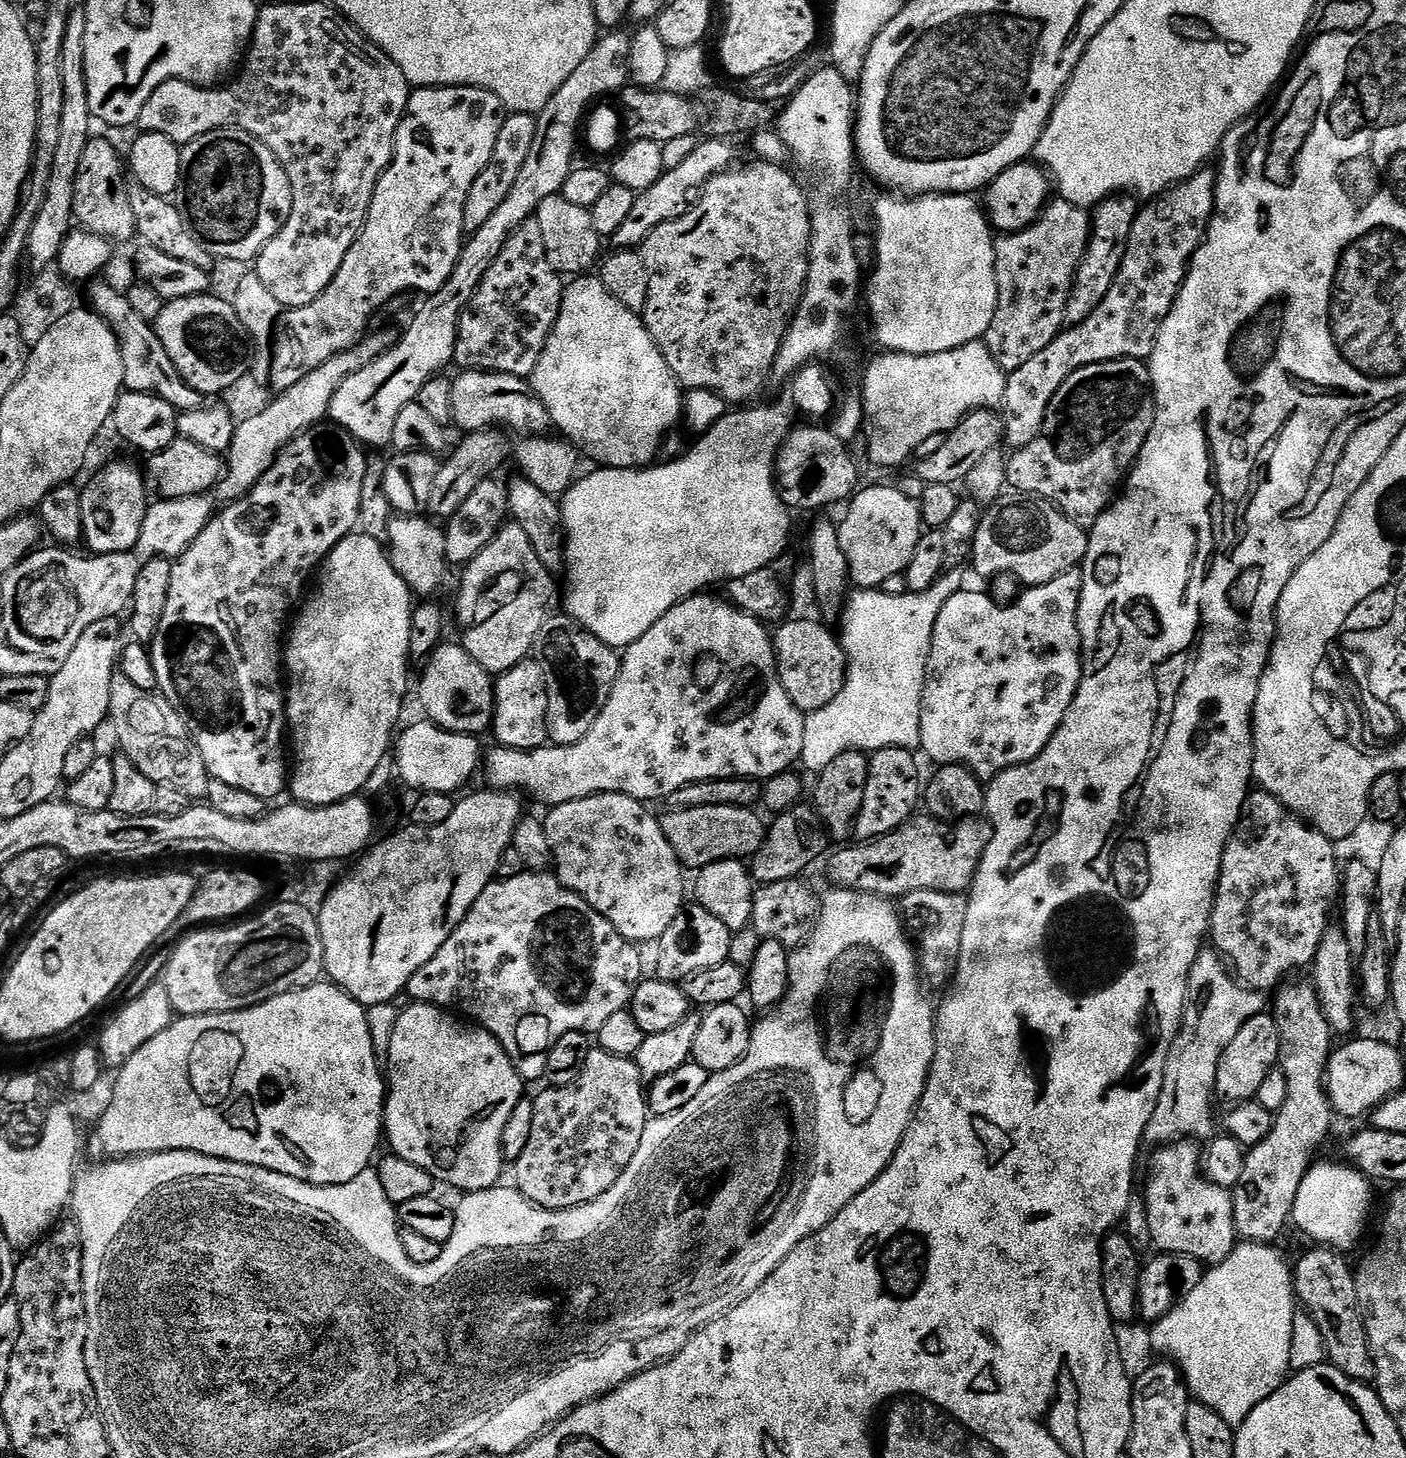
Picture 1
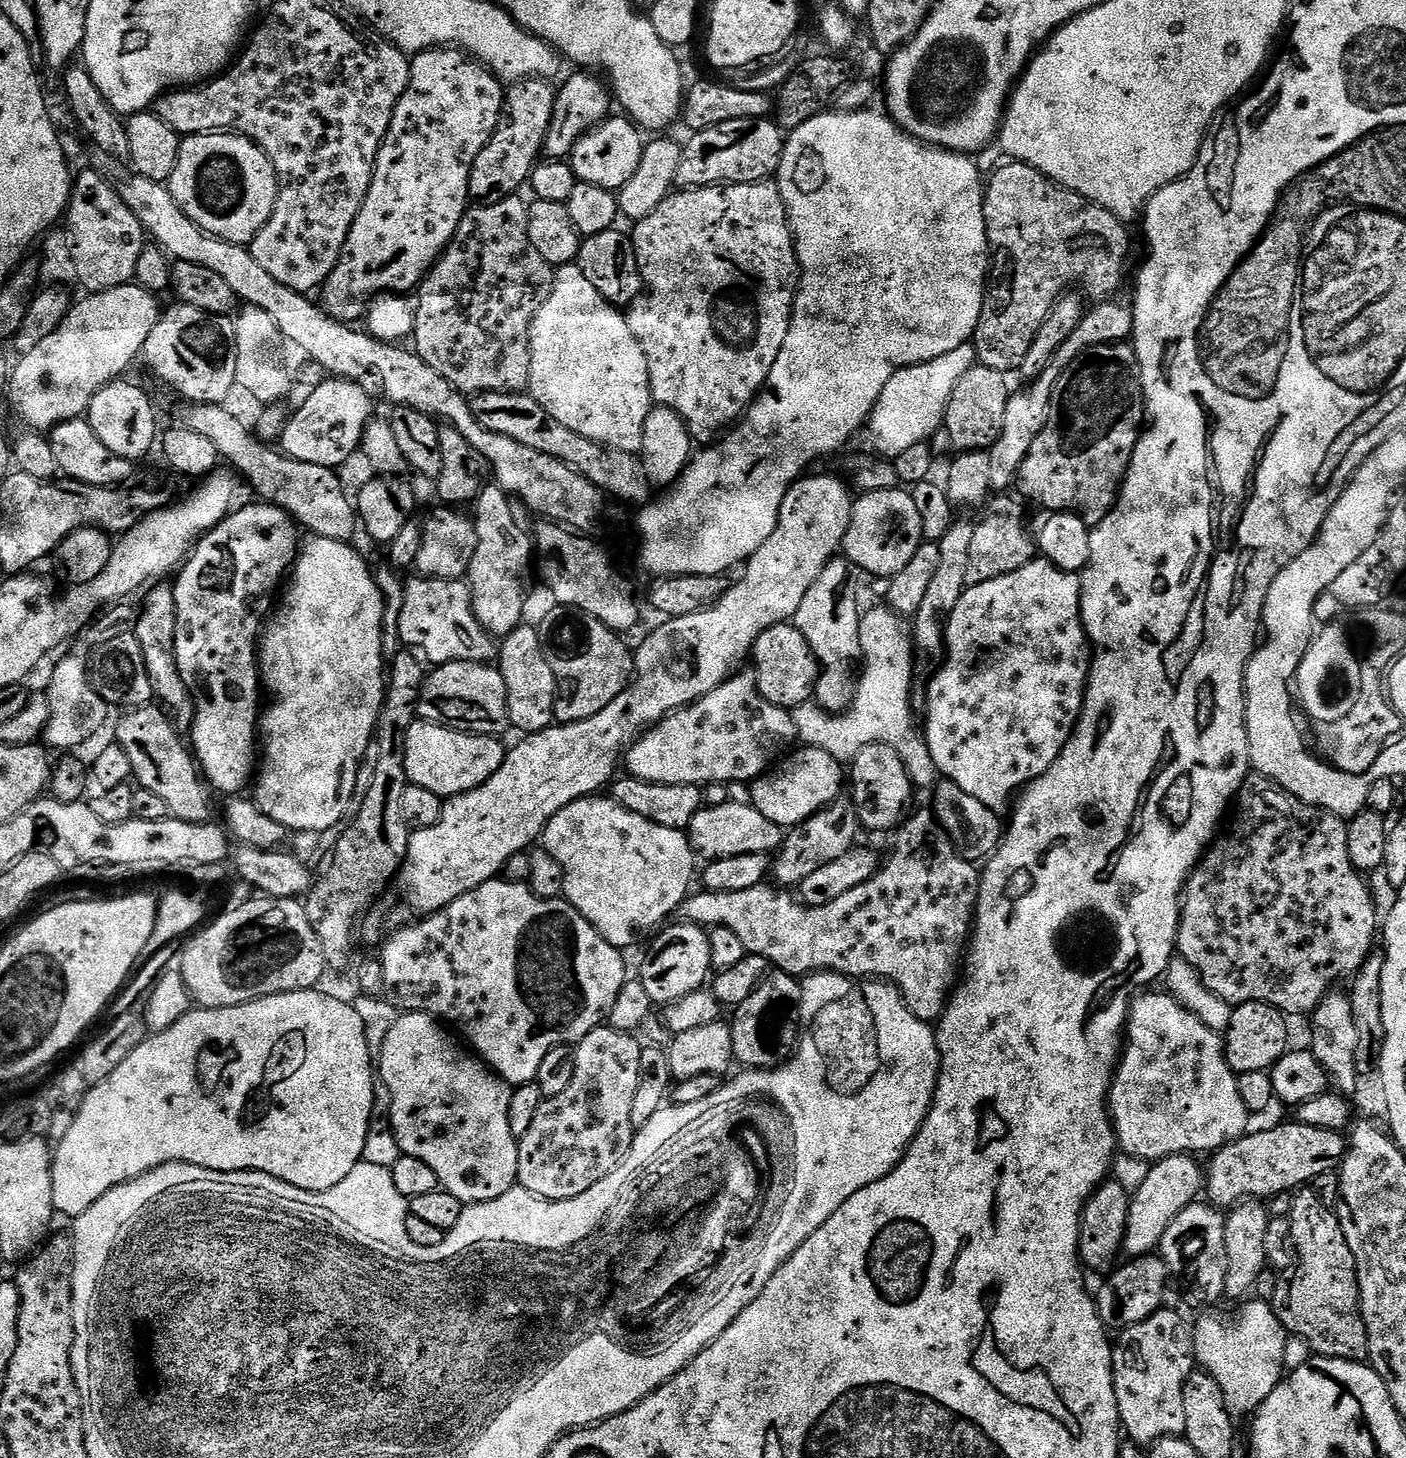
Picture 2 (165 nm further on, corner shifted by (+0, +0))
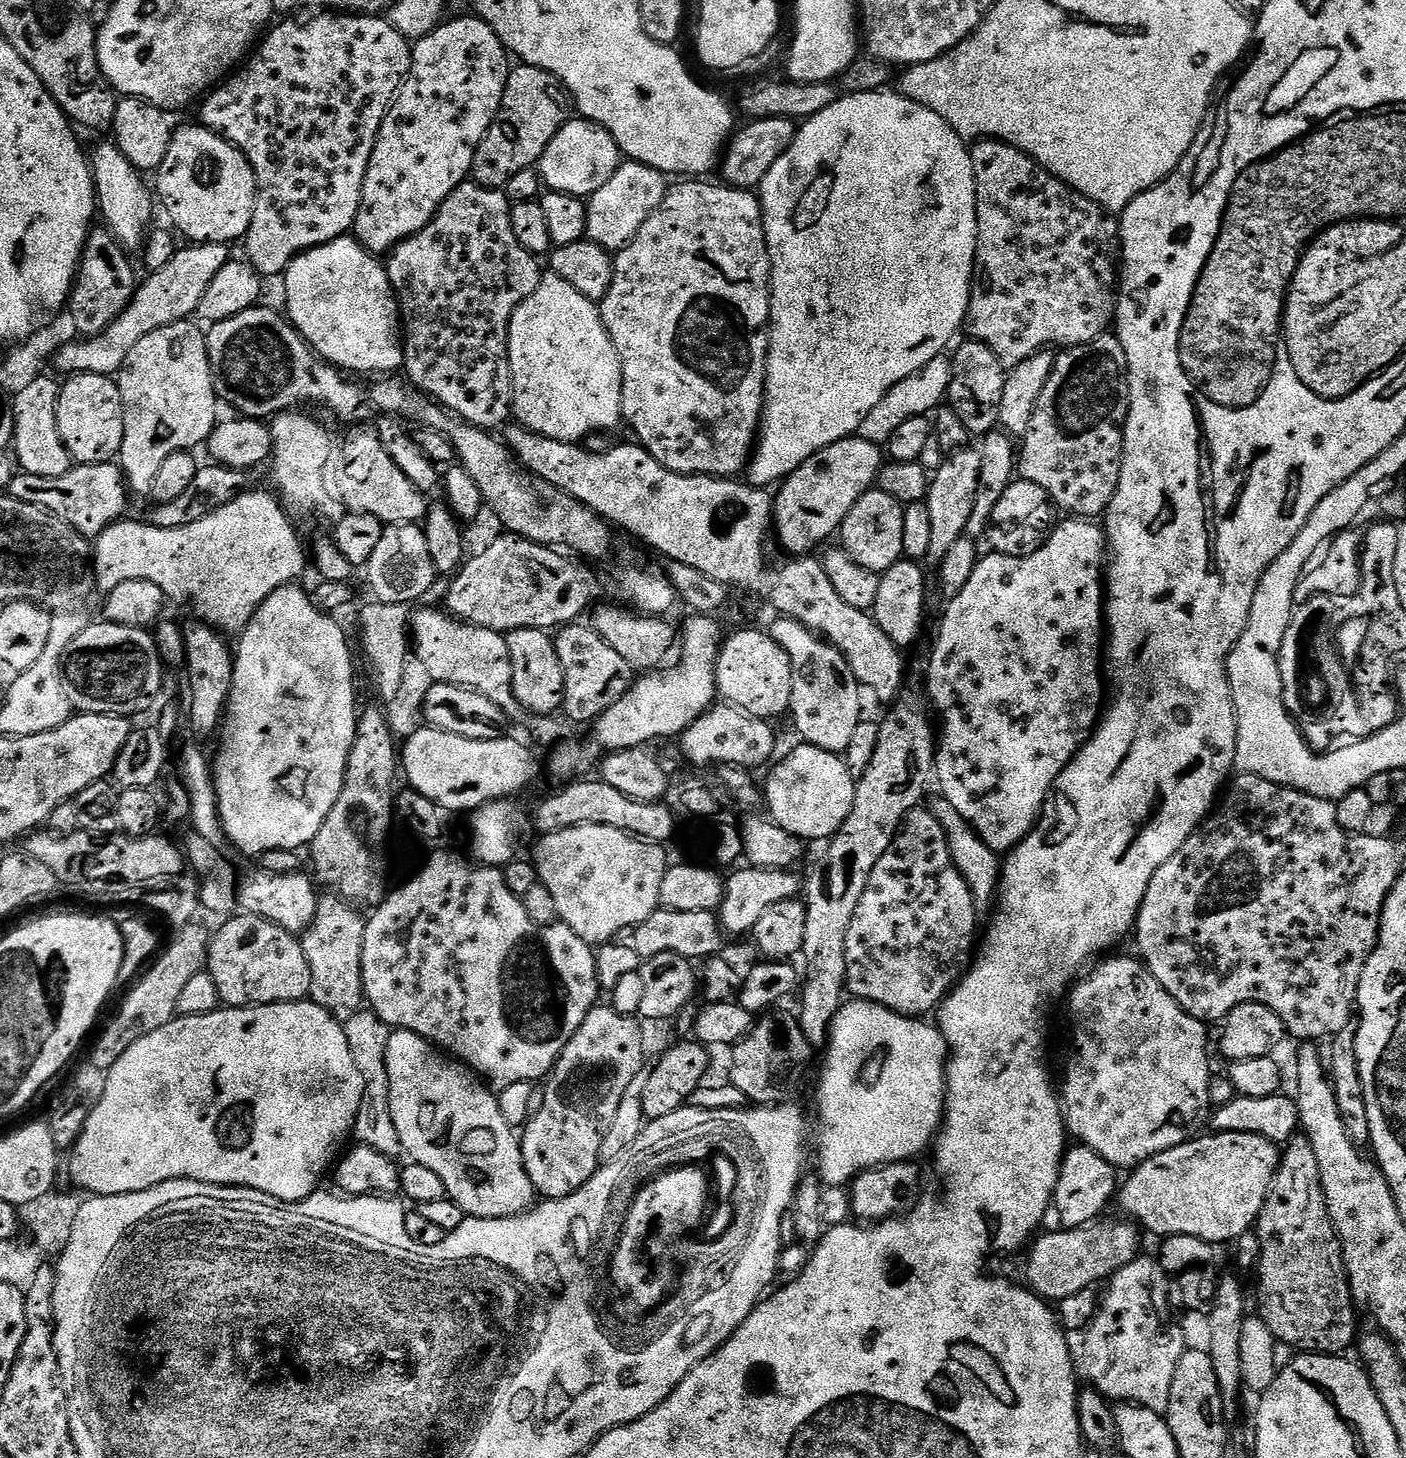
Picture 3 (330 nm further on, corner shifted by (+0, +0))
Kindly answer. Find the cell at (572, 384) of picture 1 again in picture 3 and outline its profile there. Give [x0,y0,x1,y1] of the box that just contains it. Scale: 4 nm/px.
[508,274,622,444]

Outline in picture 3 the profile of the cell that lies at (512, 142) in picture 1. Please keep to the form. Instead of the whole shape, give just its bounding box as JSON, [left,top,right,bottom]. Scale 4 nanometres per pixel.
[471,64,570,189]

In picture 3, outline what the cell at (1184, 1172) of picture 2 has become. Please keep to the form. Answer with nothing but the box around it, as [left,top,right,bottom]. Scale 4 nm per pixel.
[1023,1223,1142,1302]

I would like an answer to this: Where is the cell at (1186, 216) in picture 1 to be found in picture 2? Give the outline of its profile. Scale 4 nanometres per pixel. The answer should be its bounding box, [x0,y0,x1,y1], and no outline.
[987,298,1132,494]

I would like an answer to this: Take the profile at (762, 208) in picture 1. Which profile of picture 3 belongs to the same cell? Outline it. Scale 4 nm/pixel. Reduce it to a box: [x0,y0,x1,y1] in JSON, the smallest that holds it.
[598,178,772,478]

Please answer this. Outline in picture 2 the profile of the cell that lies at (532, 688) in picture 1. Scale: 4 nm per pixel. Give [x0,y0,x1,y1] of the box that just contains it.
[498,622,556,734]

